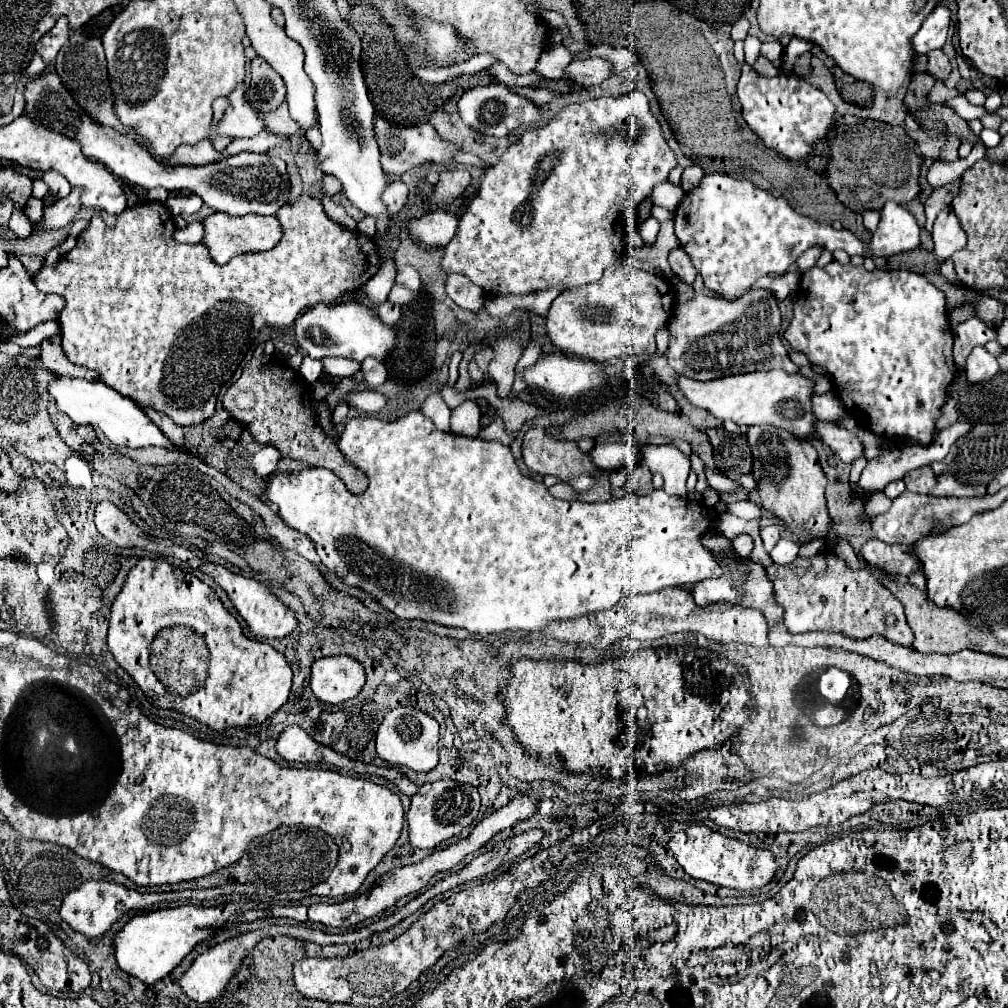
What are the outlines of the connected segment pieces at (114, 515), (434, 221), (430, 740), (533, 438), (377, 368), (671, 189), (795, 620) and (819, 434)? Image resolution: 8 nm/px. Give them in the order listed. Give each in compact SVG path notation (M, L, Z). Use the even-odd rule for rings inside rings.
M102 500L96 504L96 528L104 538L114 542L116 546L122 546L122 548L136 546L158 554L174 554L172 550L174 544L150 540L146 532L138 524L134 524L130 516L118 506L114 506L110 500Z
M438 210L428 212L422 218L408 218L402 226L410 232L410 236L426 246L446 246L458 230L458 218L450 212Z
M398 706L384 716L376 732L376 752L392 766L406 766L416 772L428 772L438 764L438 730L438 722L426 712L412 706Z
M528 428L522 442L522 456L526 466L534 474L552 474L562 482L568 482L576 474L594 474L596 466L582 454L576 442L554 440L544 428Z
M366 358L362 362L362 372L364 372L364 382L370 388L376 388L386 380L386 366L376 358Z
M664 182L664 184L658 184L654 188L654 192L652 192L650 198L652 198L654 204L660 204L664 208L674 210L676 204L684 198L684 190L678 188L678 186L674 186L674 184L670 184L670 182Z
M822 550L818 552L814 558L796 558L792 564L786 566L778 566L772 564L766 568L768 578L774 584L774 596L778 600L778 604L784 606L786 614L786 626L792 634L802 634L808 630L830 630L830 632L844 632L850 638L868 638L868 636L886 636L890 640L894 640L896 644L904 644L904 646L912 646L912 630L906 624L906 616L904 616L904 606L896 600L896 596L892 596L892 592L888 592L872 574L872 570L866 566L862 570L852 570L848 568L848 564L836 556L830 550ZM886 616L894 616L896 618L896 628L888 628L884 624Z
M816 422L816 438L846 464L852 464L856 458L864 456L864 444L850 430L838 424Z

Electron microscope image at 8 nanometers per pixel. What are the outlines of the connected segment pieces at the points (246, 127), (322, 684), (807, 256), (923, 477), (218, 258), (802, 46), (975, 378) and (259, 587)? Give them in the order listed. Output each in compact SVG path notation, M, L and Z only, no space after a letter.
M236 84L236 88L228 94L230 106L220 120L220 124L212 124L208 138L216 140L216 136L230 136L230 138L250 138L256 136L260 130L264 130L264 124L260 124L260 116L252 110L250 102L246 100L244 84Z
M324 656L312 664L310 688L326 704L342 704L358 696L366 682L364 666L352 656Z
M820 246L808 248L808 250L800 256L800 260L796 260L796 264L800 266L800 270L802 270L802 272L806 272L808 268L812 268L812 266L816 264L816 260L820 258L820 254L822 254L822 248L820 248Z
M924 466L924 468L918 468L918 472L908 472L906 478L906 488L910 492L916 492L916 494L928 494L932 484L936 484L936 476L932 472L930 466Z
M214 212L204 220L202 244L208 248L216 264L226 264L232 256L238 256L240 252L260 252L260 250L264 252L268 248L274 248L280 236L282 236L282 228L276 216L258 216L258 214L228 216L228 214Z
M792 38L790 44L788 44L786 50L784 50L784 58L782 58L784 64L786 64L788 68L792 68L794 62L796 62L796 58L802 56L802 54L806 54L810 48L812 48L812 42L802 40L802 38Z
M976 346L966 360L966 376L968 382L984 382L990 380L998 372L998 360L984 346Z
M212 566L210 568L210 576L226 590L226 594L232 600L232 604L236 606L238 614L246 620L248 628L256 636L260 636L260 638L284 638L296 628L296 614L294 614L294 610L290 610L286 604L282 604L264 582L258 582L254 578L246 578L246 576L234 574L234 572L226 570L224 566Z

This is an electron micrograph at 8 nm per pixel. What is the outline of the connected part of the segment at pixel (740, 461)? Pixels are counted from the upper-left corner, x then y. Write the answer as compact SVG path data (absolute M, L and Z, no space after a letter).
M714 428L708 436L714 448L716 468L720 472L730 480L738 480L740 474L752 472L752 452L744 434L730 434L724 428Z

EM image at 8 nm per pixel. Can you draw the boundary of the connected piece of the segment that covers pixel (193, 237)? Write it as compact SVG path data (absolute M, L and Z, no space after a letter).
M200 224L187 225L183 229L174 230L174 240L176 242L186 242L186 244L200 244L200 236L202 236L202 226Z

